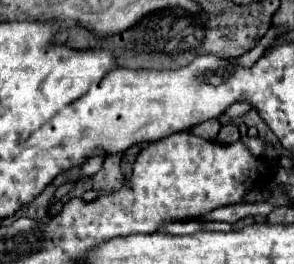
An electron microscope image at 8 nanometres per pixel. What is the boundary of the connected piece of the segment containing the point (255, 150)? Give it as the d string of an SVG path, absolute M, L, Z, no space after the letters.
M244 136L244 138L242 138L242 142L244 142L244 146L250 150L250 154L252 154L252 156L260 158L260 156L264 154L262 138L248 138L248 136Z

